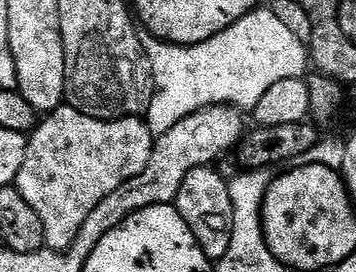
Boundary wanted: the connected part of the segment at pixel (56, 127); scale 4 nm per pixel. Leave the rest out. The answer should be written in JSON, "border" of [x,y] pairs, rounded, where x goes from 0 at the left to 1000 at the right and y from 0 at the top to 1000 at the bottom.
{"border":[[[183,379],[126,419],[81,493],[45,688],[124,820],[129,912],[197,915],[270,746],[416,614],[435,515],[399,430],[284,445]]]}

